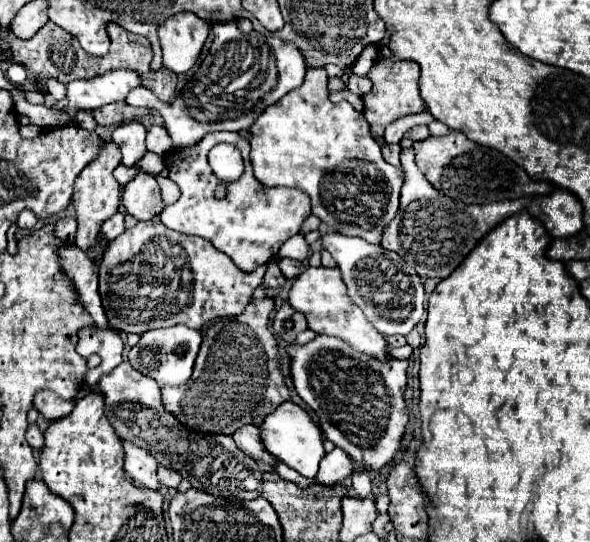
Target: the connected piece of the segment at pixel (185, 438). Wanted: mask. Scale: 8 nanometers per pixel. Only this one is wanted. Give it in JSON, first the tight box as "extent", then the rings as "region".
{"extent":[97,361,261,501],"region":[[[129,361],[115,367],[113,373],[103,375],[97,389],[105,395],[105,415],[115,433],[123,441],[133,441],[133,445],[149,451],[159,465],[179,471],[181,477],[191,483],[191,487],[215,497],[233,497],[239,501],[261,495],[259,465],[249,455],[241,453],[237,445],[233,445],[231,435],[203,435],[181,425],[177,417],[163,407],[159,385],[153,379],[137,373]]]}

